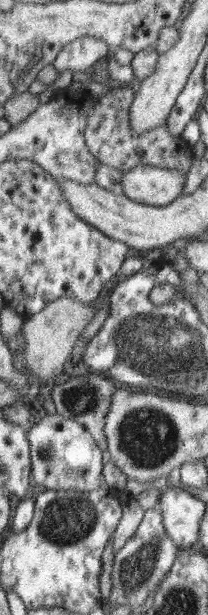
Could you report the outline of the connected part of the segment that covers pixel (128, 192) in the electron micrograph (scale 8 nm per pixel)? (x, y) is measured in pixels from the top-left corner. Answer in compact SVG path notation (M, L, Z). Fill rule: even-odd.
M137 165L122 175L124 196L142 205L160 208L184 195L186 170Z

